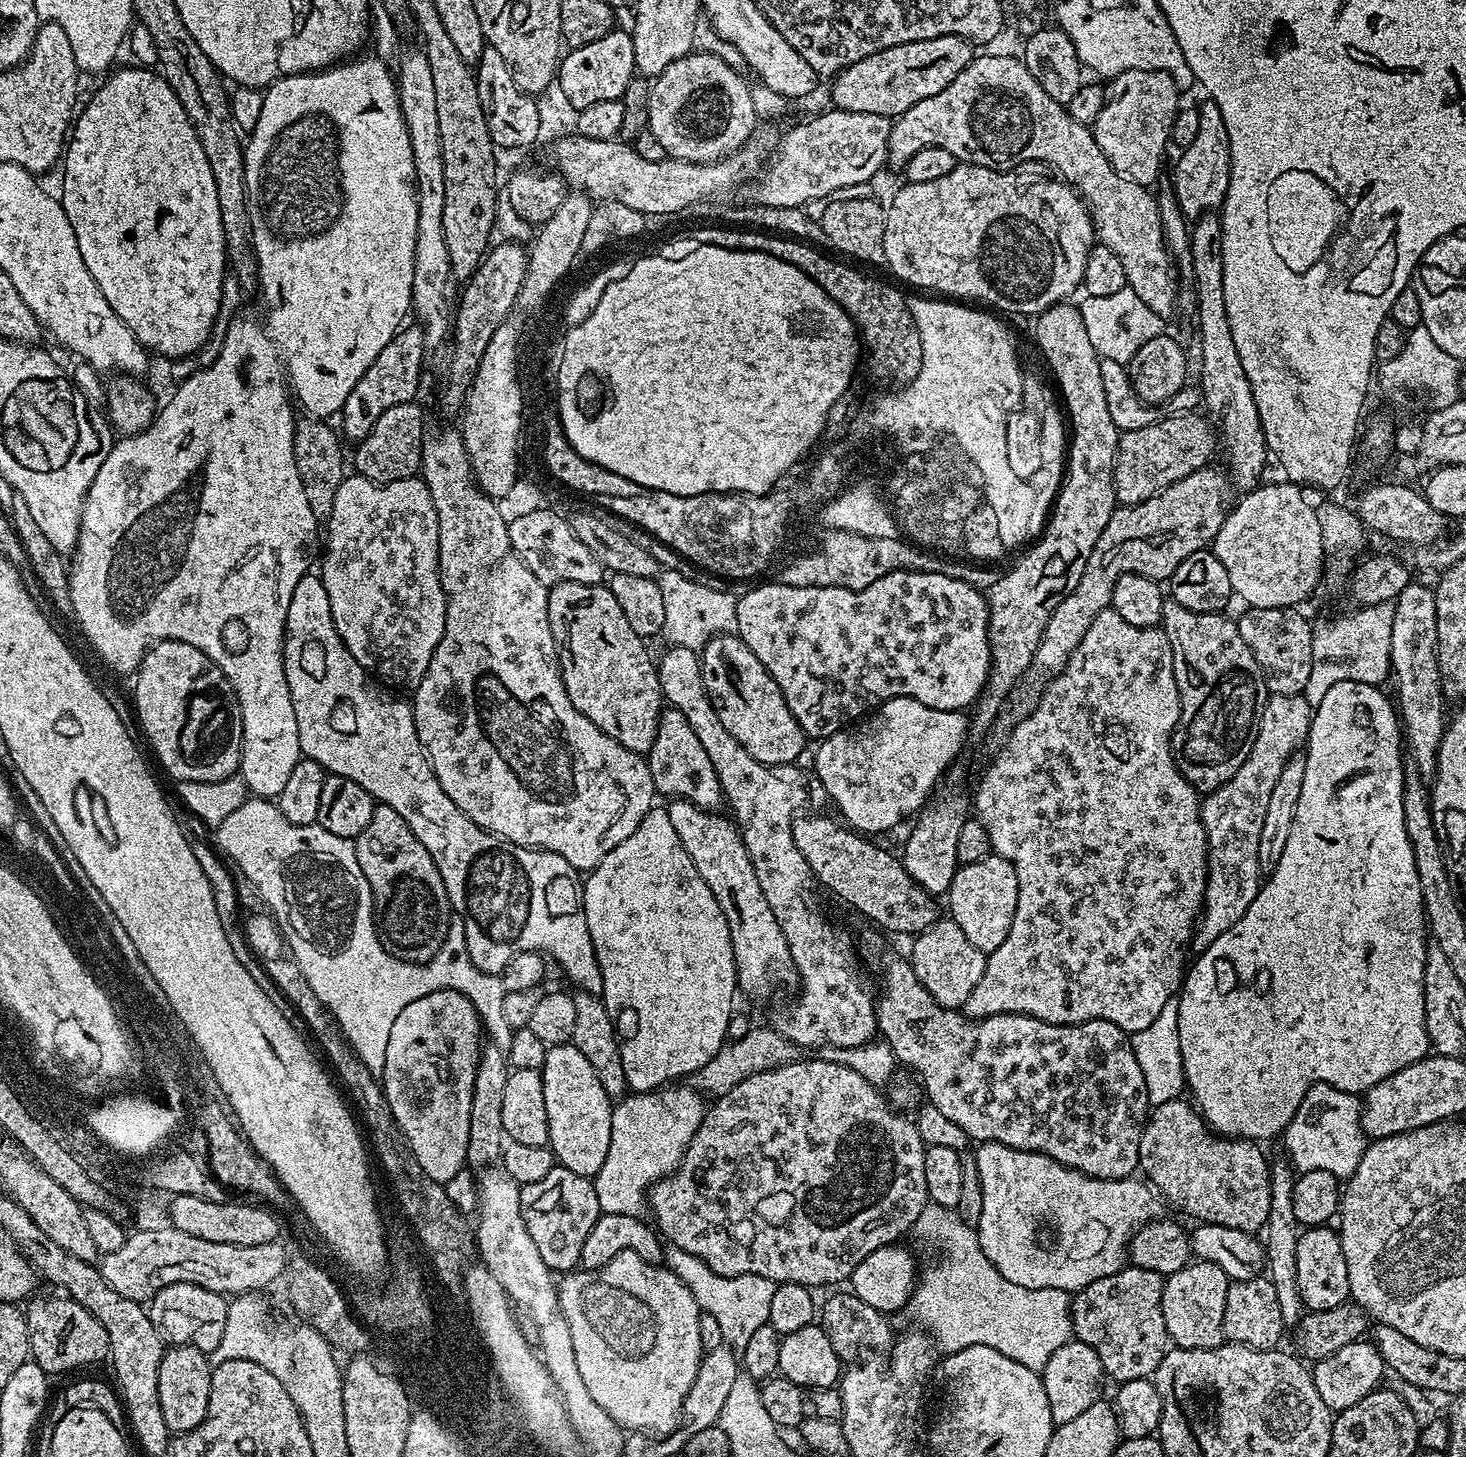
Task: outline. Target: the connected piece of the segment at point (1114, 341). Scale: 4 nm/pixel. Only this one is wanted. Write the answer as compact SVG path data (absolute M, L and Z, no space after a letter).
M1130 287L1118 290L1118 294L1106 294L1106 298L1088 296L1086 302L1088 305L1083 305L1082 308L1085 328L1090 336L1090 342L1093 343L1094 350L1100 358L1127 365L1128 359L1146 342L1150 342L1150 338L1161 335L1162 328L1156 325L1159 323L1154 310L1150 310L1150 306L1146 306L1146 302L1142 302L1142 298L1138 298Z

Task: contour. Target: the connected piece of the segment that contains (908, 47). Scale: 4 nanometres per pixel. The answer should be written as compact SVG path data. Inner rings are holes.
M939 36L918 42L890 46L870 58L862 58L837 72L832 84L832 100L841 112L878 114L895 118L910 110L922 98L942 94L972 59L973 45L961 36Z

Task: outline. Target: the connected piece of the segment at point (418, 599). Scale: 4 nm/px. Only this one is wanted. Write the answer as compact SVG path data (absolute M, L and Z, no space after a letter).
M359 474L345 475L342 486L338 486L338 494L334 494L334 510L330 510L330 518L326 522L326 528L328 528L328 541L326 541L325 544L323 541L322 544L322 556L324 552L324 561L320 564L318 575L320 581L326 586L326 595L330 597L330 614L334 618L334 626L338 630L342 642L348 647L352 657L354 657L355 660L357 660L358 663L360 663L369 673L375 674L379 677L381 681L389 680L392 684L409 684L409 686L419 684L422 677L426 674L426 670L430 666L430 658L434 658L434 650L438 646L438 642L444 633L444 627L446 626L446 602L448 601L444 596L442 586L440 585L440 567L438 566L438 514L434 510L434 502L430 498L430 490L425 486L423 479L420 478L399 480L398 482L390 482L389 484L375 484L373 480L368 480L365 476Z

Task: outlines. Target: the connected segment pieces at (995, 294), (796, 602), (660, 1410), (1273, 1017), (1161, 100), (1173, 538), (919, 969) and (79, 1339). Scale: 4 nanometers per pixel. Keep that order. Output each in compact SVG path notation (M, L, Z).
M957 163L946 178L934 178L934 182L918 182L917 184L905 183L892 196L892 201L887 201L884 214L884 264L894 275L897 281L905 280L916 288L929 288L929 293L939 294L944 298L959 298L964 302L978 302L981 305L993 304L995 311L1021 312L1024 316L1035 317L1046 311L1053 304L1058 304L1069 299L1075 288L1081 287L1084 279L1084 263L1088 257L1088 250L1093 243L1094 225L1090 219L1089 209L1083 199L1074 191L1071 184L1063 179L1056 180L1032 180L1029 184L1023 184L1012 170L997 170L995 168L983 168L977 164Z
M901 570L891 572L878 582L866 586L862 590L850 588L815 588L814 586L786 586L779 582L760 584L737 599L737 628L740 640L754 650L754 658L766 666L766 670L778 682L782 690L782 698L786 698L786 706L790 706L790 714L798 718L798 726L802 726L805 737L819 742L830 734L839 732L841 728L851 725L857 718L863 717L869 710L875 710L890 698L905 696L922 702L922 706L930 706L947 712L968 710L980 699L985 684L988 683L988 671L992 668L992 648L988 644L988 601L985 593L972 585L950 578L946 574L930 574L929 572L909 572Z
M630 1251L620 1252L614 1258L610 1258L610 1262L606 1262L606 1266L601 1268L573 1270L567 1273L559 1281L558 1293L560 1312L570 1326L570 1342L574 1346L574 1362L578 1362L578 1374L582 1374L582 1382L586 1386L586 1390L590 1390L590 1398L594 1398L594 1402L598 1402L598 1406L602 1406L602 1410L606 1410L606 1414L610 1414L610 1418L614 1418L614 1422L625 1430L631 1430L636 1434L667 1436L678 1423L684 1399L686 1394L690 1394L690 1386L694 1386L694 1378L698 1374L700 1360L706 1351L702 1346L702 1334L698 1334L698 1318L701 1311L696 1304L694 1294L690 1294L688 1287L669 1268L646 1262L642 1258L638 1258L638 1254Z
M1349 680L1334 682L1334 686L1326 690L1326 698L1315 705L1306 741L1306 778L1302 778L1302 795L1298 797L1298 810L1294 810L1294 822L1286 838L1286 847L1282 849L1282 858L1278 858L1278 866L1274 866L1272 873L1261 883L1246 914L1242 914L1242 918L1238 918L1226 934L1218 934L1218 938L1214 938L1214 942L1210 942L1210 946L1197 955L1200 957L1196 961L1191 961L1184 973L1177 1002L1184 1083L1187 1091L1192 1091L1191 1099L1203 1116L1205 1125L1225 1138L1253 1142L1265 1142L1275 1136L1277 1139L1288 1129L1310 1086L1329 1084L1343 1092L1363 1094L1378 1082L1390 1078L1390 1074L1429 1055L1424 1013L1424 971L1430 933L1424 914L1422 890L1418 886L1418 870L1414 867L1414 850L1410 846L1410 838L1406 838L1406 822L1402 814L1405 762L1405 757L1400 756L1402 725L1393 701L1388 701L1380 691L1375 684Z
M1130 69L1111 77L1104 105L1091 130L1102 154L1106 154L1106 162L1126 182L1138 182L1143 188L1157 183L1164 151L1170 148L1172 123L1182 107L1180 97L1182 92L1170 73Z
M1215 466L1199 468L1194 470L1194 474L1166 486L1166 490L1142 502L1117 507L1110 522L1106 522L1106 530L1102 530L1098 542L1094 542L1090 558L1086 558L1086 570L1082 570L1078 586L1067 592L1062 602L1058 602L1054 614L1050 614L1042 642L1023 680L1012 689L1006 710L1001 711L992 725L991 735L1007 737L1014 718L1026 716L1032 711L1034 694L1043 692L1048 681L1066 667L1078 642L1082 642L1086 630L1090 630L1090 622L1094 622L1094 618L1098 618L1098 614L1111 605L1118 578L1126 574L1142 574L1157 582L1167 581L1174 570L1178 570L1178 566L1190 558L1190 554L1205 551L1215 541L1230 511L1230 480L1221 469L1220 472Z
M950 918L937 919L936 923L924 929L915 937L912 944L910 963L918 982L938 1002L947 1008L963 1009L966 998L974 994L974 986L982 979L982 970L986 970L987 955L978 946L967 940L966 934Z
M48 1296L45 1300L34 1299L29 1299L26 1304L28 1351L31 1359L42 1366L44 1372L72 1372L75 1368L88 1368L99 1360L109 1359L106 1326L102 1326L90 1310L71 1298L59 1300L56 1296Z

